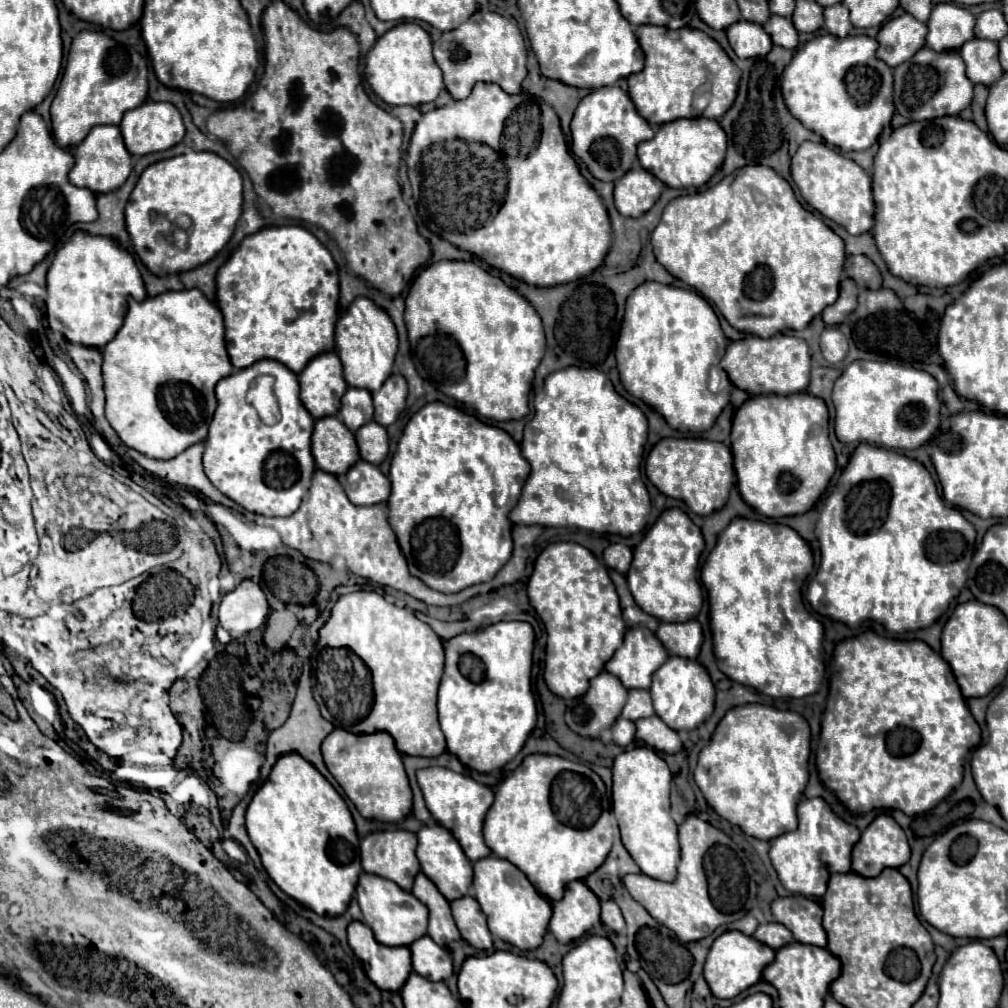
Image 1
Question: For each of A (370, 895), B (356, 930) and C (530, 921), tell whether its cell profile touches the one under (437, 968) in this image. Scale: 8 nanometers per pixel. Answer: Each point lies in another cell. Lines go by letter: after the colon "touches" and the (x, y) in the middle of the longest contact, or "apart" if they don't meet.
A: touches (417, 939)
B: touches (411, 959)
C: apart

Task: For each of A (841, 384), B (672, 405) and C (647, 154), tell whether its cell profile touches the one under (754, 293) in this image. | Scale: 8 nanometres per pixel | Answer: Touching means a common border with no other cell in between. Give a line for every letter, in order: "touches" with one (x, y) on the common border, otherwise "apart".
A: apart
B: touches (704, 298)
C: touches (698, 189)

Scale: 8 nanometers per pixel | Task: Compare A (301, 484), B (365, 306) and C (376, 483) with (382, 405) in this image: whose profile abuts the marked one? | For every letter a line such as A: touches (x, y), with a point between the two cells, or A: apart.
A: apart
B: touches (384, 382)
C: apart

